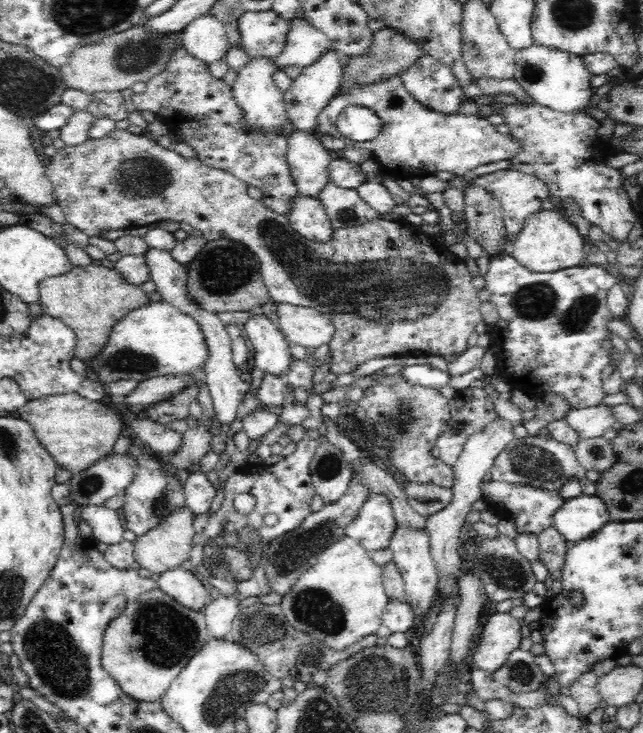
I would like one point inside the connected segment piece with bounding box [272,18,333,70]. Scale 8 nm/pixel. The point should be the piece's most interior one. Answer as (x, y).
(305, 43)

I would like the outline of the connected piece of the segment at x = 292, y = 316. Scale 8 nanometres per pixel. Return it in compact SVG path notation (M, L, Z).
M277 303L279 329L289 342L304 348L318 348L328 344L335 333L329 315L315 308Z

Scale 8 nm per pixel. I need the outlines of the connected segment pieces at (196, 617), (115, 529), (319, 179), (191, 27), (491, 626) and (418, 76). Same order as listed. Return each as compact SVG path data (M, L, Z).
M160 589L144 592L106 628L102 666L130 699L160 703L164 692L187 664L210 640L205 615L177 603Z
M103 504L84 506L81 520L91 526L96 541L112 545L120 544L124 540L124 520L118 510L110 509Z
M294 131L287 137L287 162L289 170L302 196L317 197L329 183L327 168L335 158L334 153L328 151L316 133L302 133Z
M210 14L190 21L181 32L181 42L190 56L208 65L225 58L231 47L224 25Z
M495 613L484 619L482 630L478 647L471 654L471 666L493 673L520 647L521 620L509 613Z
M425 54L399 75L408 93L425 108L448 116L461 114L461 104L467 97L465 97L463 86L460 85L448 65Z

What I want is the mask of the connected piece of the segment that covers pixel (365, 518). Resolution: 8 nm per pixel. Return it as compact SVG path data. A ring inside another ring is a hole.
M371 492L362 508L346 528L346 536L356 539L366 552L382 550L389 546L397 525L389 498Z

